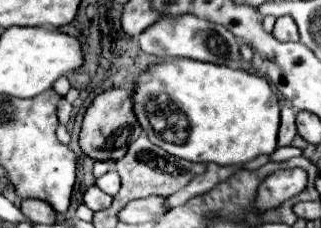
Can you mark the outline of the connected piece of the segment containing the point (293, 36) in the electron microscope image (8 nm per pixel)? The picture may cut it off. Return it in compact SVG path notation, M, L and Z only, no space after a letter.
M279 17L275 21L273 35L277 37L277 41L299 41L299 31L293 17Z

